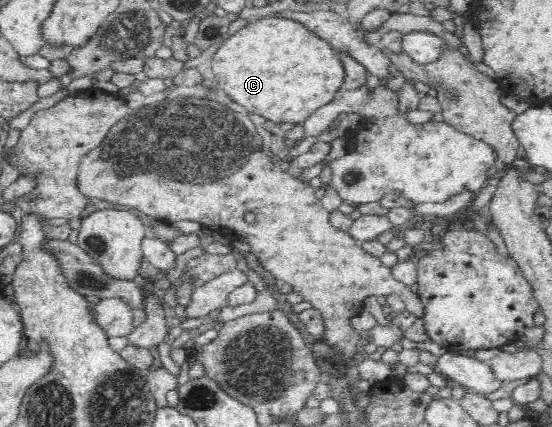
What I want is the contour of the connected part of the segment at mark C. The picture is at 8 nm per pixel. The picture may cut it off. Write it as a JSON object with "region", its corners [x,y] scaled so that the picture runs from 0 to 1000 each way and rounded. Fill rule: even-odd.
{"region":[[[486,37],[455,47],[453,56],[438,61],[399,101],[375,155],[379,171],[373,173],[391,183],[399,215],[438,244],[449,262],[460,262],[502,293],[509,286],[547,288],[574,253],[601,239],[609,211],[623,192],[623,157],[612,143],[603,110],[547,56],[516,40]]]}

